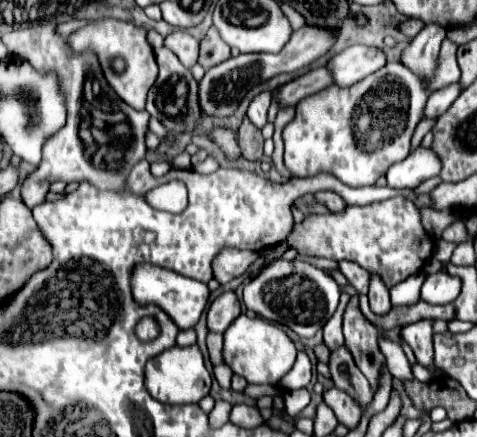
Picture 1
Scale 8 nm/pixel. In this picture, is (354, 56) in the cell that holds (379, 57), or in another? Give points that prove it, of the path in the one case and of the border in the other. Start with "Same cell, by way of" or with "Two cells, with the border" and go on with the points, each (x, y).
Same cell, by way of (364, 63)

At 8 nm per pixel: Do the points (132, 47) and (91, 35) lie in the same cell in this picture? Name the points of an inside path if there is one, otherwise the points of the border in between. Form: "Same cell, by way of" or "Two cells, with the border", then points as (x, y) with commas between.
Same cell, by way of (112, 40)

